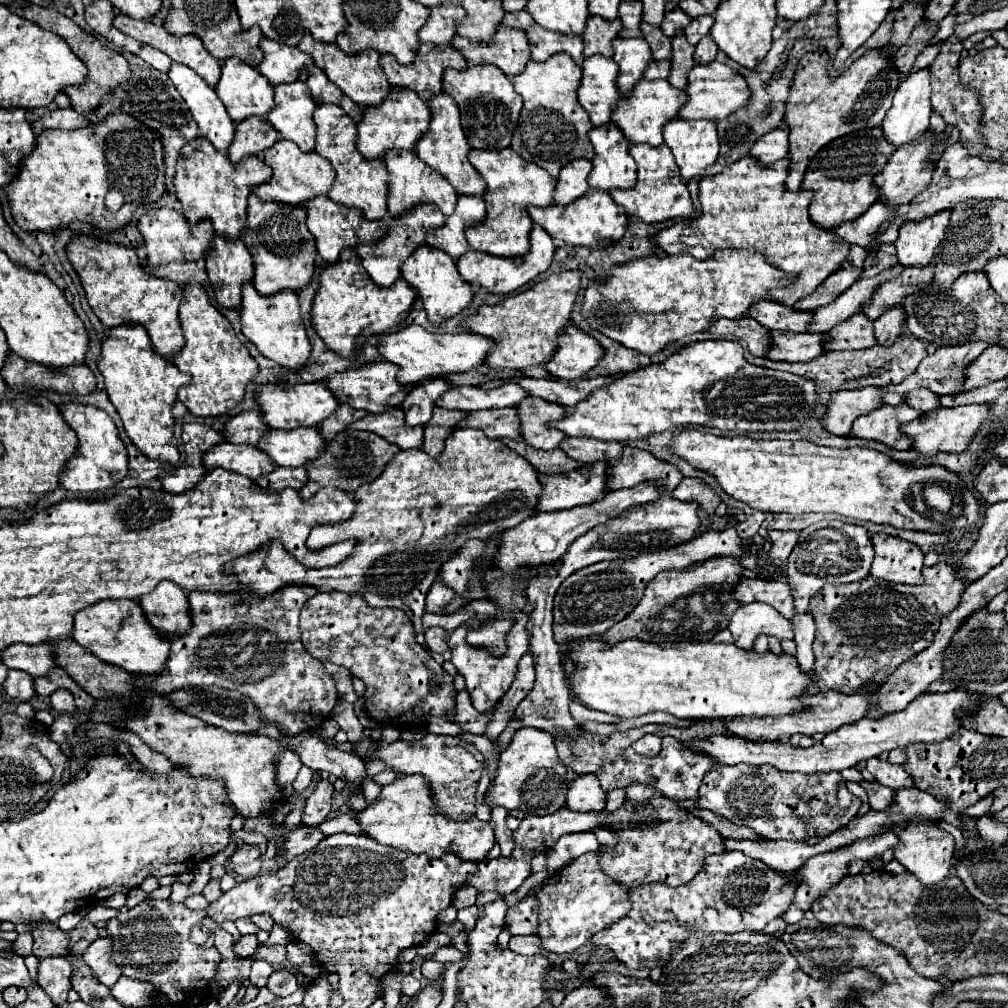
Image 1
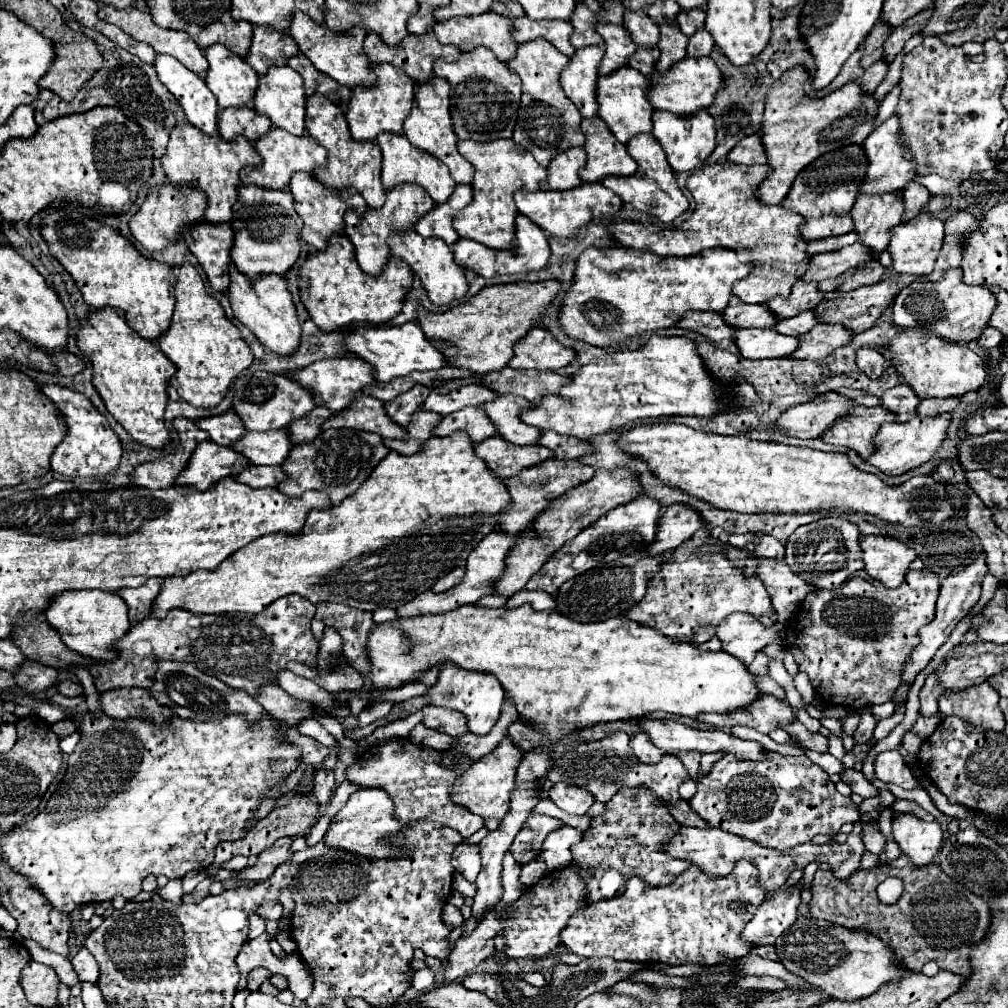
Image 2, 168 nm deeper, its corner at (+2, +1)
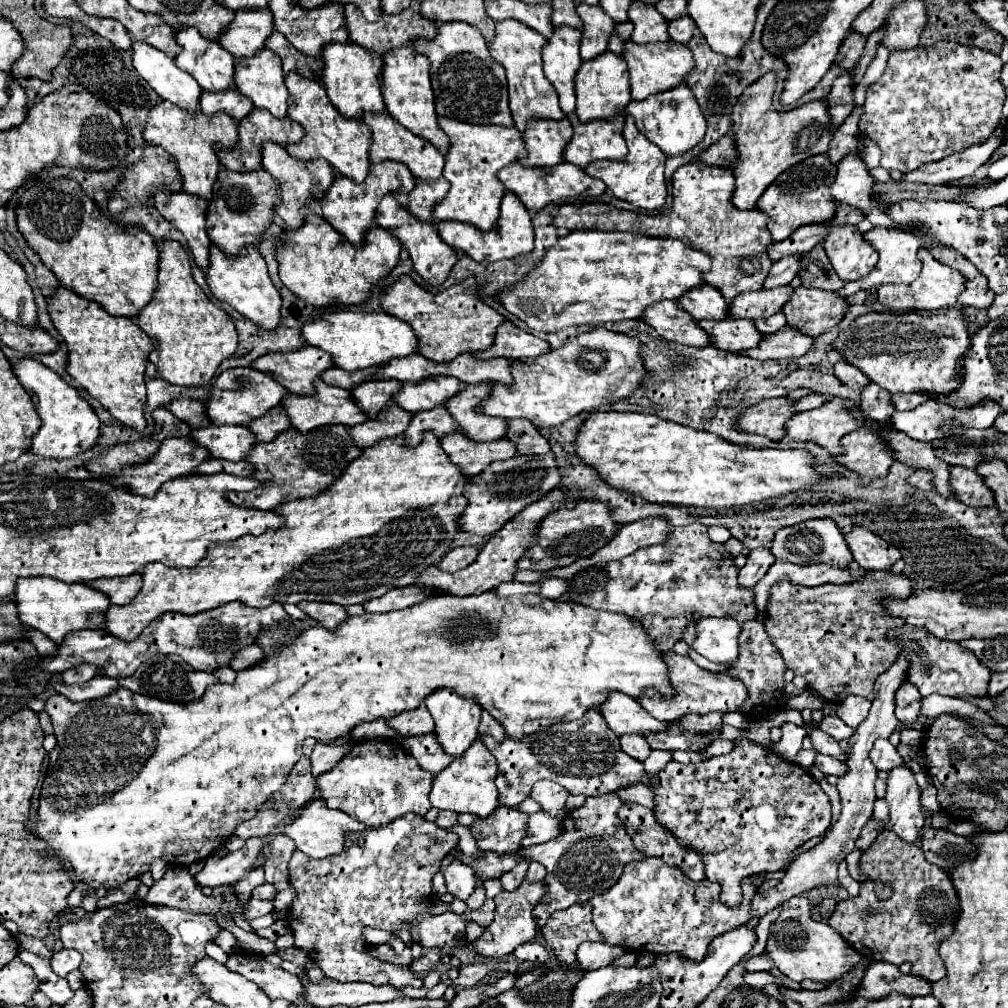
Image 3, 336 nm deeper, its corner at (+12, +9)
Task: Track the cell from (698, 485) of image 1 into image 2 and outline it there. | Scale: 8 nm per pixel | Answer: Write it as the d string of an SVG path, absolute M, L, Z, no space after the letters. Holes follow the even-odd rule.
M671 505L663 509L663 517L659 517L659 533L655 537L655 545L645 549L647 553L665 553L677 549L683 541L691 539L697 529L705 527L699 513L685 505Z

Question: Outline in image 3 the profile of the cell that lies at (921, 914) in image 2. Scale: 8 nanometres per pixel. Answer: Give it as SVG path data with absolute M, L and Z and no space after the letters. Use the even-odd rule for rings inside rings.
M889 829L881 831L863 853L859 869L867 877L861 881L859 895L839 901L829 917L829 925L869 961L887 961L893 965L911 961L913 973L921 973L921 977L929 977L933 983L943 979L947 971L939 957L939 945L953 933L961 911L949 873L931 865L917 845L901 841ZM873 881L891 883L893 897L885 901L877 899Z

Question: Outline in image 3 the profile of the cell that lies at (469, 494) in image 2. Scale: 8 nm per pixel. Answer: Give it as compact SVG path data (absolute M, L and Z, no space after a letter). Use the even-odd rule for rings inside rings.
M427 431L423 441L415 447L407 445L401 437L379 441L379 445L367 447L321 497L279 505L277 511L285 515L283 527L269 529L257 537L245 535L225 545L211 545L197 567L165 567L161 563L149 563L141 573L143 587L137 597L129 605L111 605L107 609L105 629L119 639L131 641L153 619L167 611L193 615L231 601L243 601L249 607L267 607L273 601L329 601L347 607L381 597L395 587L413 585L419 575L443 559L451 549L455 535L461 531L459 519L467 507L467 497L463 495L467 483L469 477L461 473L459 465L449 461L441 449L439 437L431 431Z

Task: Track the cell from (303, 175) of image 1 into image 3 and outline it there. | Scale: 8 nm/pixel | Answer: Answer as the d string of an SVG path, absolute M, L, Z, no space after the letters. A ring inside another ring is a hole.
M253 109L251 115L247 115L241 123L239 123L239 143L229 151L229 149L221 149L221 145L217 145L217 155L219 155L219 161L225 169L229 171L255 171L261 167L261 159L263 159L263 145L267 141L271 143L277 143L281 147L287 147L291 143L299 143L301 139L305 137L305 129L297 123L297 121L291 121L289 117L285 119L277 119L273 117L269 111L261 111L261 109Z

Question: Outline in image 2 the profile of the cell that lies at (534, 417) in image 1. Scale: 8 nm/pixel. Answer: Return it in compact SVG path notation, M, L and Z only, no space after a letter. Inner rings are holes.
M499 395L481 409L487 411L487 417L491 417L491 423L505 441L511 441L513 445L535 445L539 439L539 429L529 427L519 419L519 409L527 405L529 401L519 395Z

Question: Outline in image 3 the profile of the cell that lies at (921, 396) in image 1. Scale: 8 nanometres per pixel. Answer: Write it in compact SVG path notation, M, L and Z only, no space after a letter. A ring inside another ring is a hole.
M869 383L867 387L863 387L861 405L867 411L867 417L873 421L879 421L879 423L887 423L895 411L891 405L889 391L883 387L877 387L875 383Z

